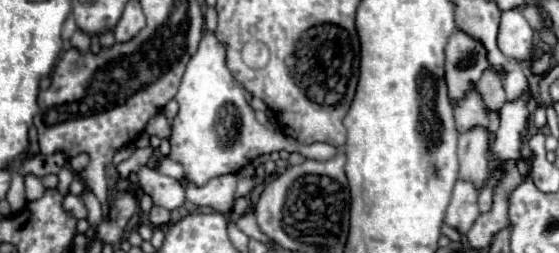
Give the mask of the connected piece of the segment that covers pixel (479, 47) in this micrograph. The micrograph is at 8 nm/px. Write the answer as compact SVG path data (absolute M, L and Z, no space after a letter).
M455 30L449 36L447 46L445 46L445 82L447 82L447 92L449 92L449 100L453 106L457 106L461 100L467 98L471 86L479 82L479 78L485 70L495 70L487 60L485 46L479 40L475 40L473 36L465 34L463 30Z

